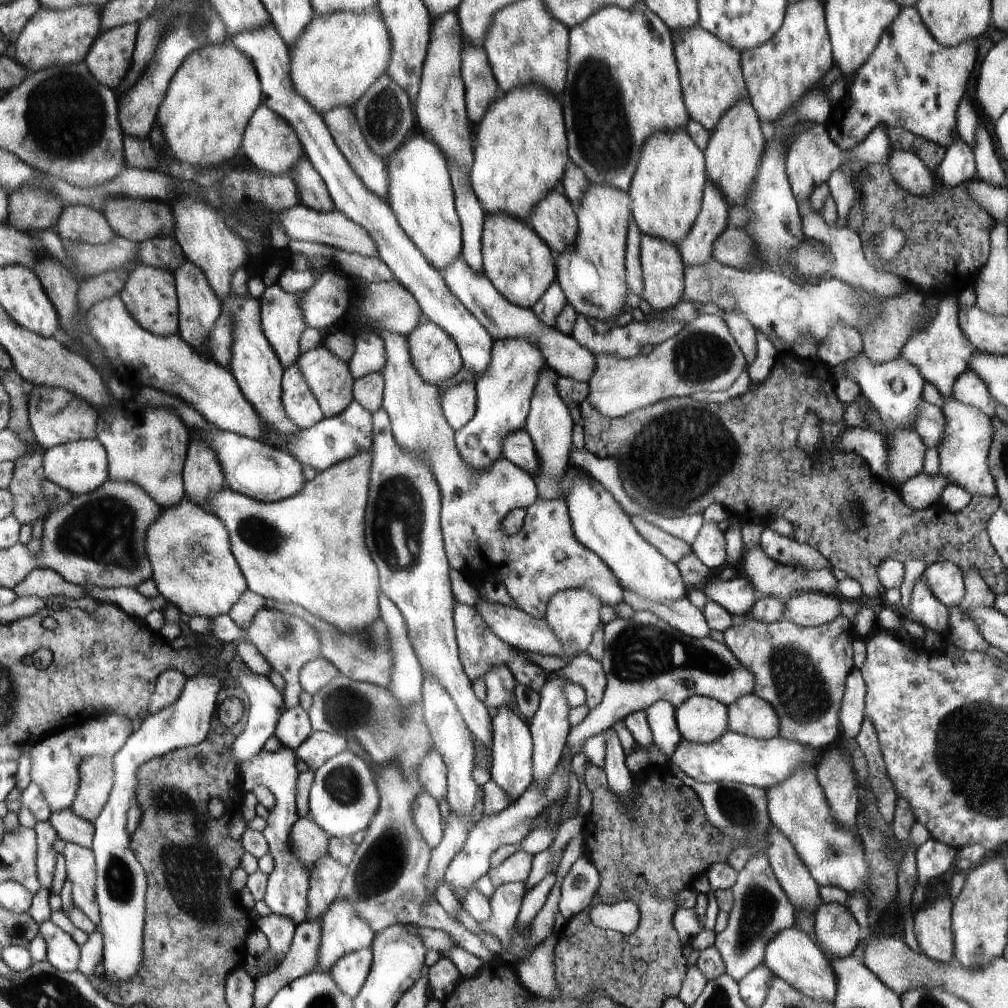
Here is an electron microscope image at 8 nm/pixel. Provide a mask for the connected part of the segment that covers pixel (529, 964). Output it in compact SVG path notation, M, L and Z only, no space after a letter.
M552 932L536 946L530 958L521 959L517 968L524 986L534 994L539 994L540 998L549 1001L563 994L555 977L554 947L556 943L556 934Z

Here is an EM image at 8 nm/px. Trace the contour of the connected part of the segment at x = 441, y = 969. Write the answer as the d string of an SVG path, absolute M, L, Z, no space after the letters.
M441 956L434 965L427 968L429 993L432 998L436 998L443 1003L449 991L458 986L462 976L456 968L457 966L444 956Z

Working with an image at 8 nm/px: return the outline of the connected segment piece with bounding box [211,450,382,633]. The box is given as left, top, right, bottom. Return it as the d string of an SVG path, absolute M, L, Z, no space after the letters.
M364 451L356 454L352 458L347 458L342 462L332 465L328 469L321 470L312 480L306 482L304 489L294 496L285 498L283 501L267 503L249 497L243 492L234 490L230 486L224 487L219 495L213 500L212 511L224 521L224 524L231 531L231 541L234 546L236 558L239 559L240 566L248 579L248 586L252 592L263 596L265 599L275 600L276 602L288 603L291 605L303 606L313 615L330 621L345 633L354 633L362 630L369 630L370 626L379 620L379 600L382 592L382 584L379 582L379 569L375 565L374 556L367 547L366 539L366 510L367 501L370 499L370 478L371 466L373 464L373 454Z

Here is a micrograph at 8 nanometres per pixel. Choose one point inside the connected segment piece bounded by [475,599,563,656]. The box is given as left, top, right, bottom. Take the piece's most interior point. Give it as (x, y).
(523, 631)

